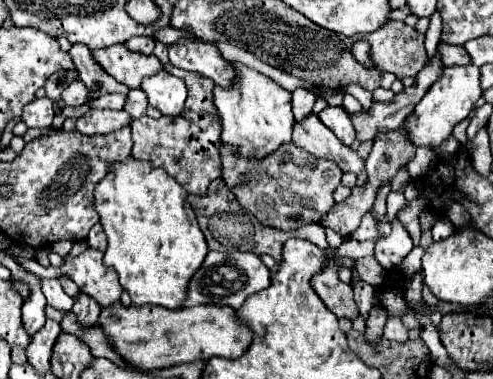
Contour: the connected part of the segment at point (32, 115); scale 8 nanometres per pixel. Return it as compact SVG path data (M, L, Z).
M35 98L23 108L23 116L21 116L21 120L29 128L51 128L53 118L55 118L55 110L49 98Z

